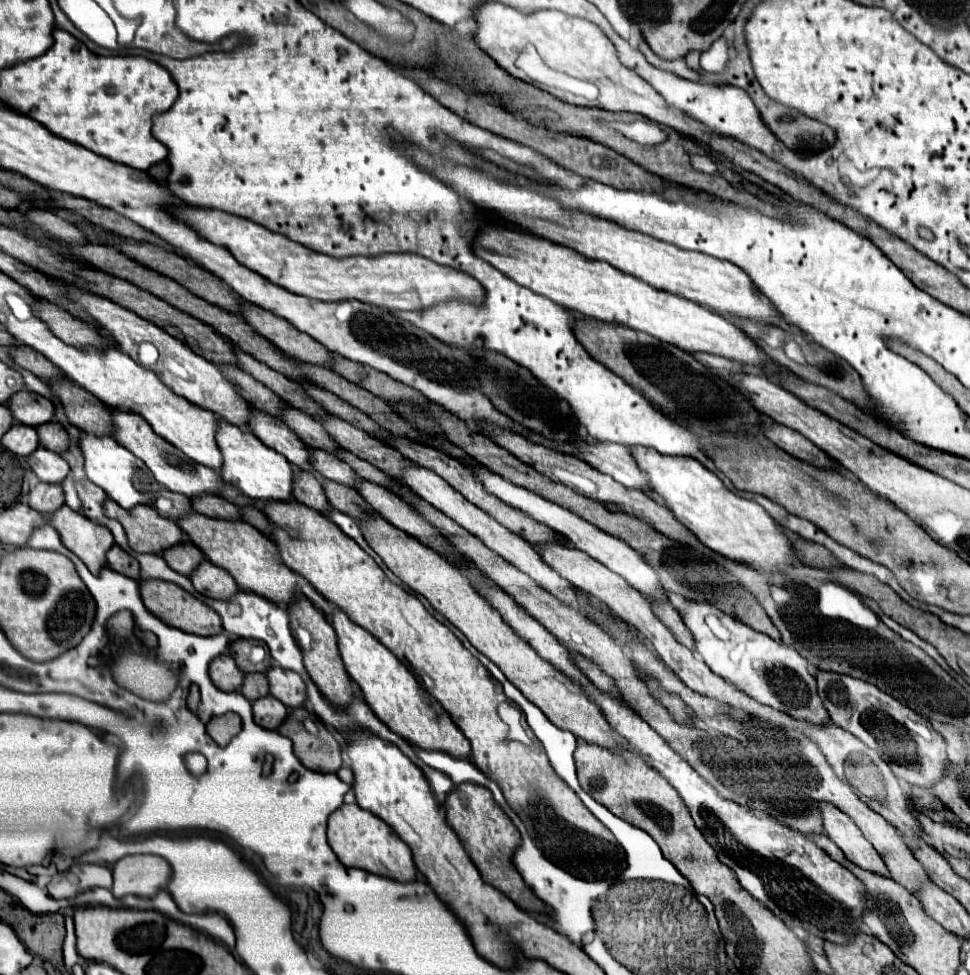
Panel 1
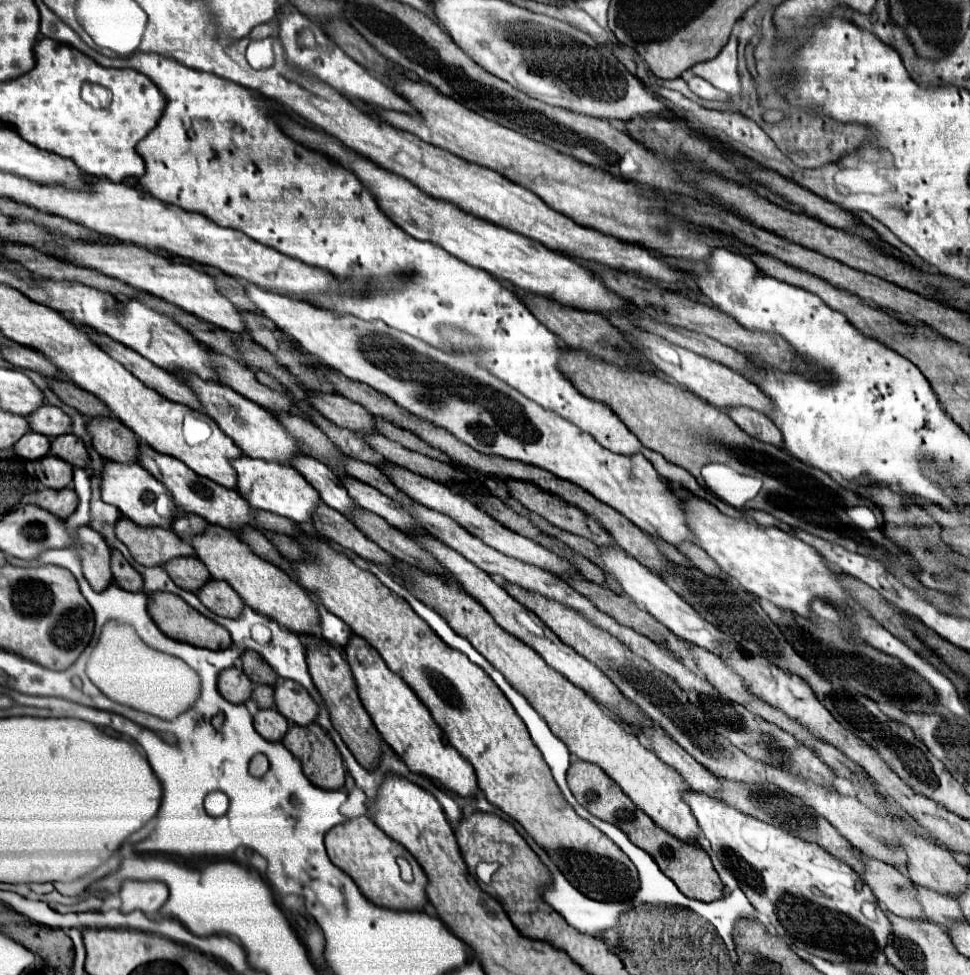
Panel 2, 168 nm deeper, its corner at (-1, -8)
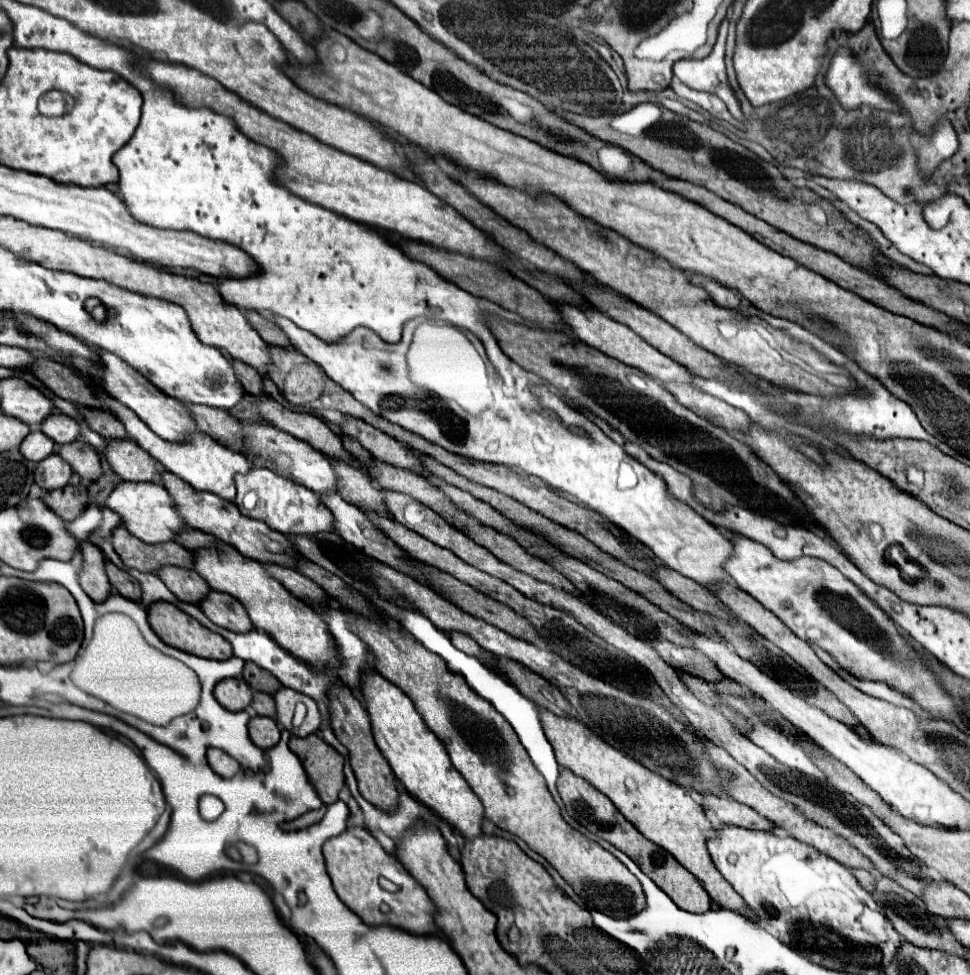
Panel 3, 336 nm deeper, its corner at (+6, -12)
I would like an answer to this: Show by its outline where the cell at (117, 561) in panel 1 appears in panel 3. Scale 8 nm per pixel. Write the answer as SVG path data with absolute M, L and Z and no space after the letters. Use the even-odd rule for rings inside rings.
M106 561L106 575L108 575L110 585L114 587L116 593L120 593L120 595L124 595L124 597L128 597L132 601L140 599L140 595L142 595L140 583L132 575L128 575L126 571L118 569L112 561Z

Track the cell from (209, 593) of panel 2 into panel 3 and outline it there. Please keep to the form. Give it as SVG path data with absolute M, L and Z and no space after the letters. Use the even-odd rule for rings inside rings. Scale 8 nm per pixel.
M212 589L198 605L200 605L200 609L204 609L204 613L210 617L210 621L220 627L226 627L226 629L232 629L238 633L252 627L252 621L248 617L246 609L242 607L242 603L228 593L220 593L220 591Z

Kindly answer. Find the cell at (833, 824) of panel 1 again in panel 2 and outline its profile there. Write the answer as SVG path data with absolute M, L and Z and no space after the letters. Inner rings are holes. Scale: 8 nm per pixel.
M865 855L863 861L865 861L865 875L861 877L867 881L877 901L887 911L903 919L927 921L923 907L919 905L919 901L915 901L915 887L909 877L905 877L901 871L883 861L875 861Z

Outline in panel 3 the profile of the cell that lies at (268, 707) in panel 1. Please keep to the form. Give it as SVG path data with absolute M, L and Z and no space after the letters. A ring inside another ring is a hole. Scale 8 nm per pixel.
M252 717L248 723L250 739L260 749L270 749L280 741L280 727L270 717Z

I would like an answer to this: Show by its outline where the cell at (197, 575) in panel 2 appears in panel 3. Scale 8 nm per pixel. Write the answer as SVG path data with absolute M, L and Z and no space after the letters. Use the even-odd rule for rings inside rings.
M162 567L158 577L168 585L168 589L182 601L200 601L208 591L208 583L194 571L182 567Z

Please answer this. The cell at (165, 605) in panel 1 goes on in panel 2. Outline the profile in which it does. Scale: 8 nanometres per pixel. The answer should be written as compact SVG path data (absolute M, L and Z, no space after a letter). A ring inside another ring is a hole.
M153 593L153 595L149 595L149 615L159 625L159 629L165 635L173 637L175 641L183 641L183 643L213 649L213 651L231 647L231 635L227 633L227 629L223 629L215 621L203 617L199 611L191 609L191 605L187 605L181 597L173 595L173 593Z

